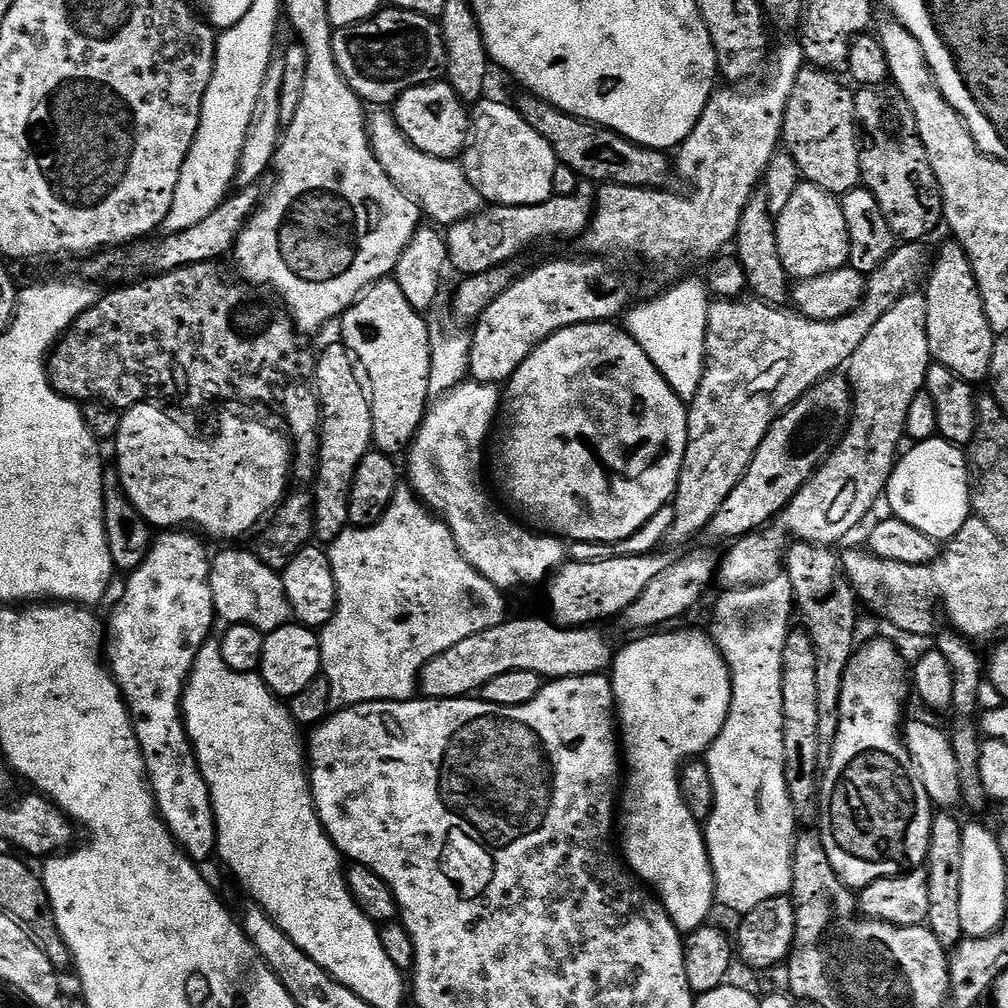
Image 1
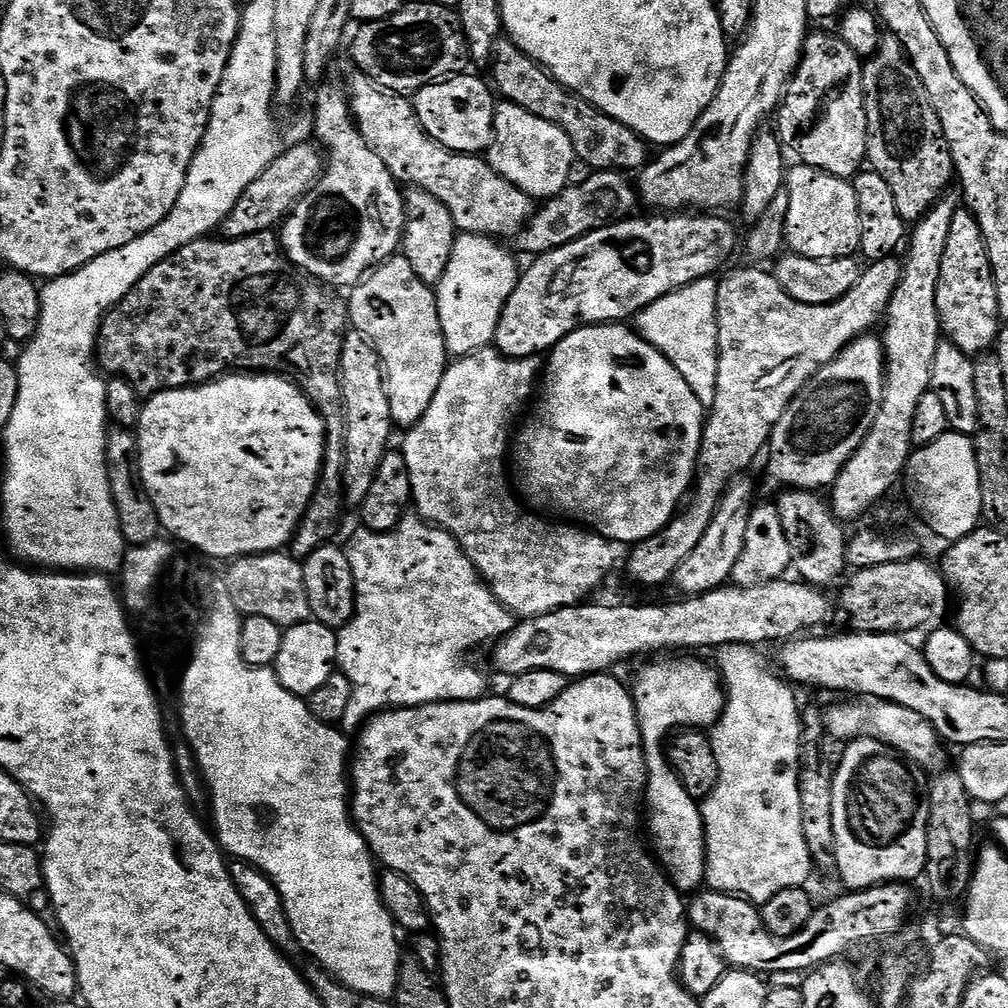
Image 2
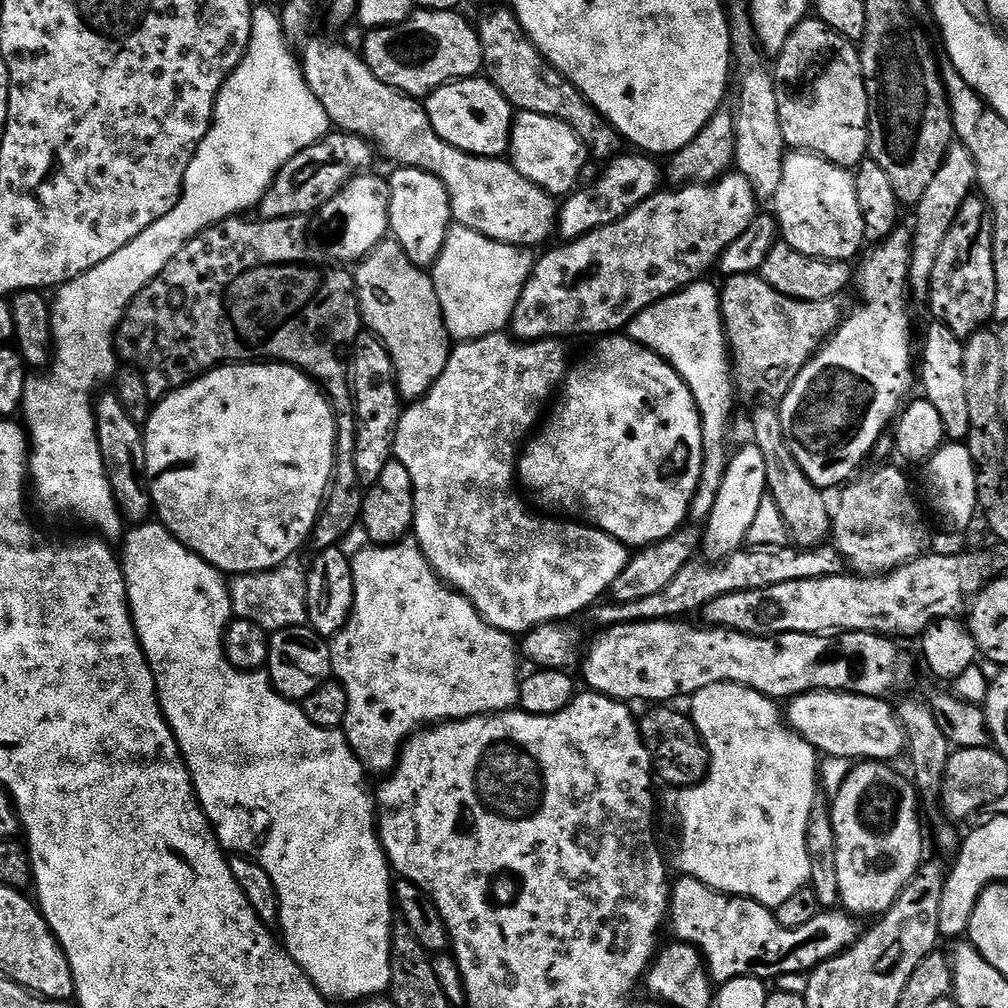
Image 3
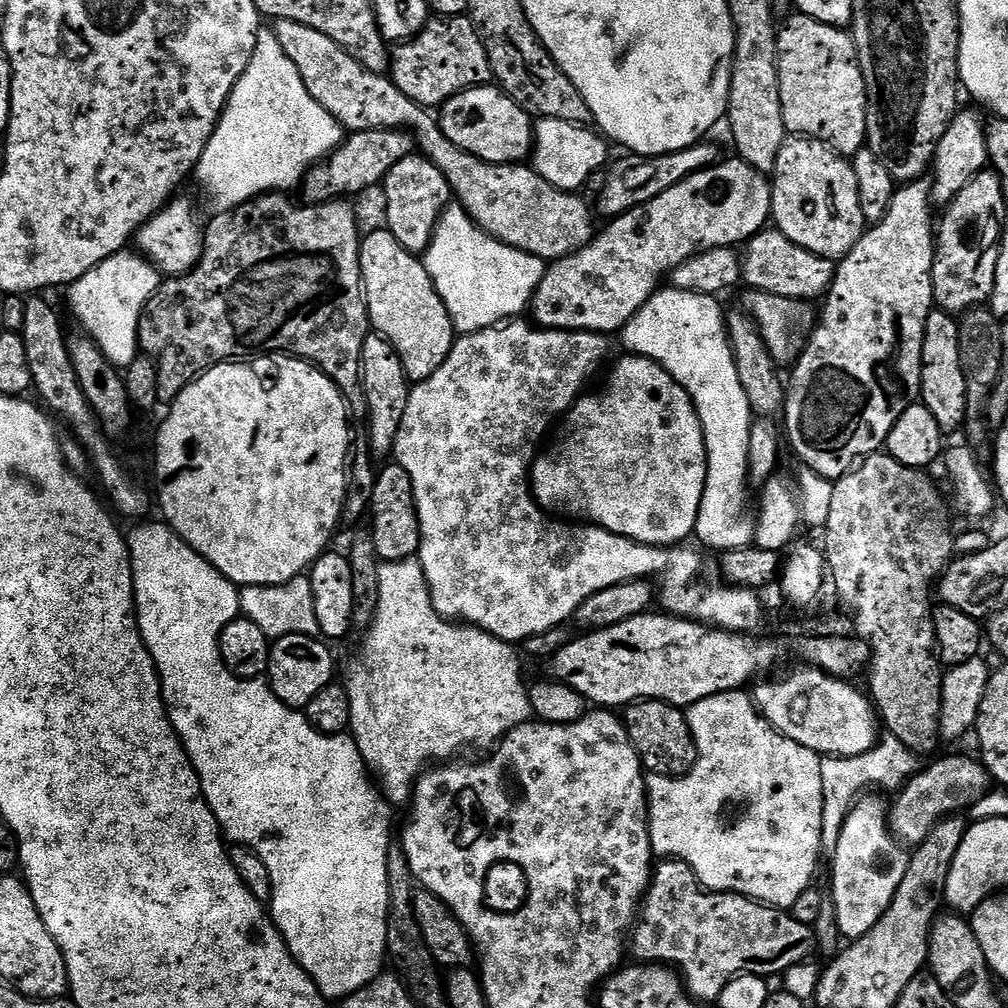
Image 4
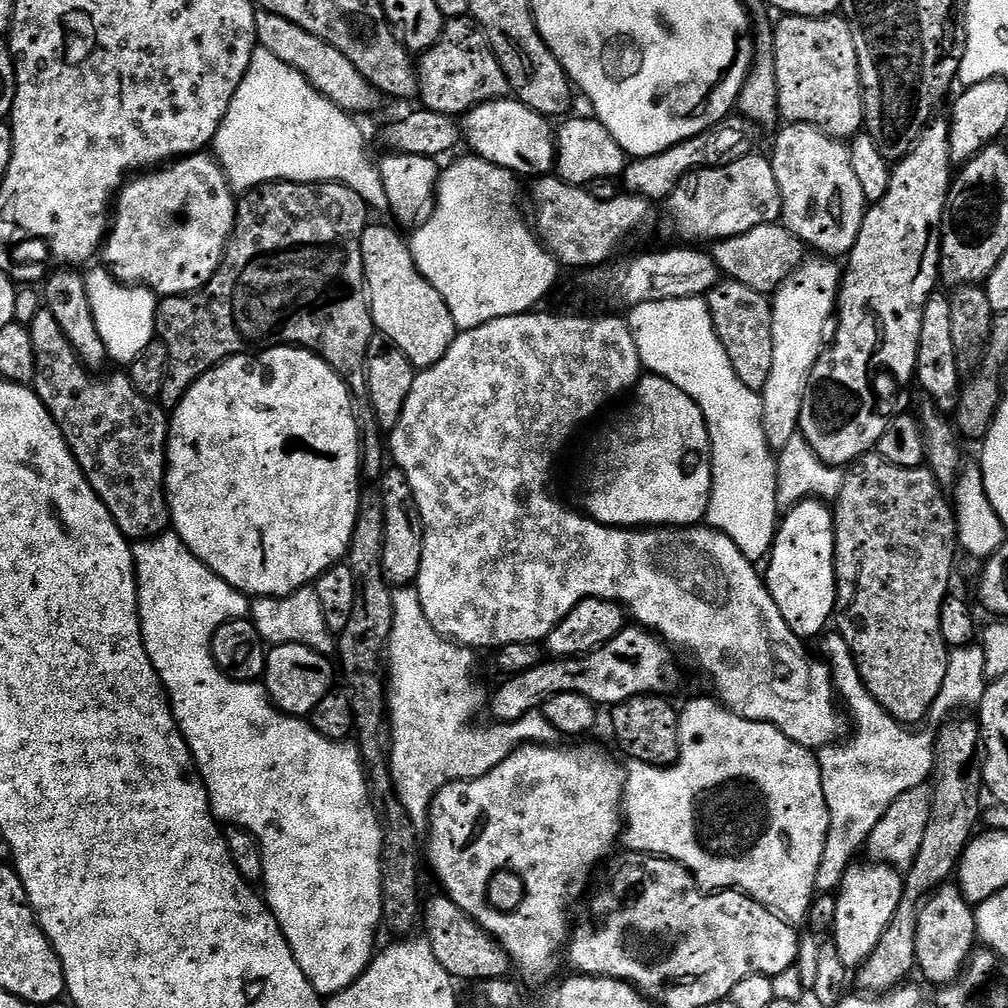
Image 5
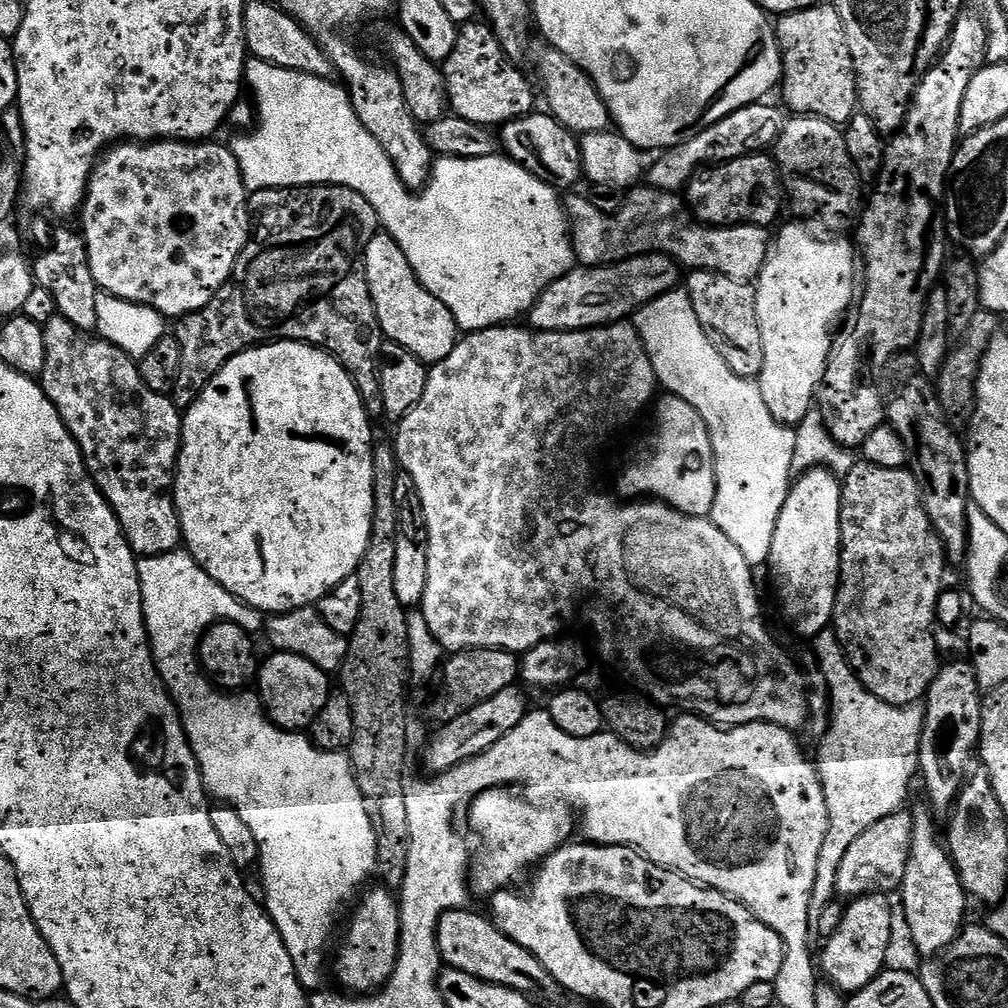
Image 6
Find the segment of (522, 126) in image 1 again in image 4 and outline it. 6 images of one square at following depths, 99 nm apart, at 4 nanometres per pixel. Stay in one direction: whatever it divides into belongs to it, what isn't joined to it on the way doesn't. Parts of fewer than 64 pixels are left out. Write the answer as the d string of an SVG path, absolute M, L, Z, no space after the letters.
M558 118L537 119L532 137L530 166L539 176L546 178L550 186L576 194L584 188L586 178L594 170L604 168L609 163L608 148L609 141L591 127L562 122Z

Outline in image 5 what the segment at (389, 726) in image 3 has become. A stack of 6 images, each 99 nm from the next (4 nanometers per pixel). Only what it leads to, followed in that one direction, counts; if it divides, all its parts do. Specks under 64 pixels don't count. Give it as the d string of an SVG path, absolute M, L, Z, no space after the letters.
M400 586L393 591L394 622L388 639L386 653L386 691L388 693L388 723L392 734L390 767L392 785L396 787L396 797L406 806L406 814L417 826L429 823L432 800L436 793L459 780L482 778L494 766L498 766L517 748L525 744L547 744L557 739L557 732L539 711L514 722L493 723L493 728L472 728L472 663L477 653L462 644L445 640L426 622L420 605L420 594L412 586Z

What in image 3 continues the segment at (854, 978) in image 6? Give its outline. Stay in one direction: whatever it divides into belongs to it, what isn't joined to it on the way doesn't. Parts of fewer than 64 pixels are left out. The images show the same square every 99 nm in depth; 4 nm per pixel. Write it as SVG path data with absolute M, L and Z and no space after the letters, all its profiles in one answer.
M860 762L849 771L842 786L834 793L830 811L838 846L838 890L843 911L865 918L879 917L898 898L910 878L926 859L924 836L920 833L920 803L918 789L907 775L892 769L888 762Z

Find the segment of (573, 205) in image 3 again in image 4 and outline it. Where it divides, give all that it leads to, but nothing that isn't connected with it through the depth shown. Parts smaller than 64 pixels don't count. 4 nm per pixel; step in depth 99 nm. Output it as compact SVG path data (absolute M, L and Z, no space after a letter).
M709 142L691 144L677 152L665 156L637 156L624 154L624 157L613 163L608 171L608 184L598 193L600 212L604 218L615 218L623 212L629 212L634 206L642 206L642 202L650 202L650 198L658 198L662 190L670 190L678 182L682 182L690 174L701 172L717 163L716 148Z

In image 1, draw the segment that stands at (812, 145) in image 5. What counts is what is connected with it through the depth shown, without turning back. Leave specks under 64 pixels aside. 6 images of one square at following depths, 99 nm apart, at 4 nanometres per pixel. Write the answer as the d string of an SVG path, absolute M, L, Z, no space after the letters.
M800 183L794 194L791 195L786 208L778 215L776 233L778 234L778 244L780 253L784 258L784 264L795 275L797 272L797 277L807 278L824 274L830 270L838 270L845 267L852 260L851 230L848 228L841 197L835 192L829 192L821 184Z

